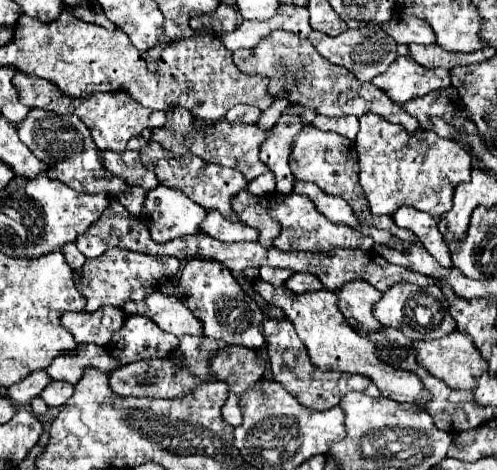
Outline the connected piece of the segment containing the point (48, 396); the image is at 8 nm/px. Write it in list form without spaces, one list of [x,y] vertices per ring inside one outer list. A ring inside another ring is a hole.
[[[53,381],[53,383],[49,383],[49,385],[43,389],[41,397],[45,399],[45,403],[47,403],[49,407],[59,409],[59,407],[63,407],[63,405],[69,401],[69,397],[73,395],[73,391],[75,391],[73,385],[65,383],[65,381]]]

